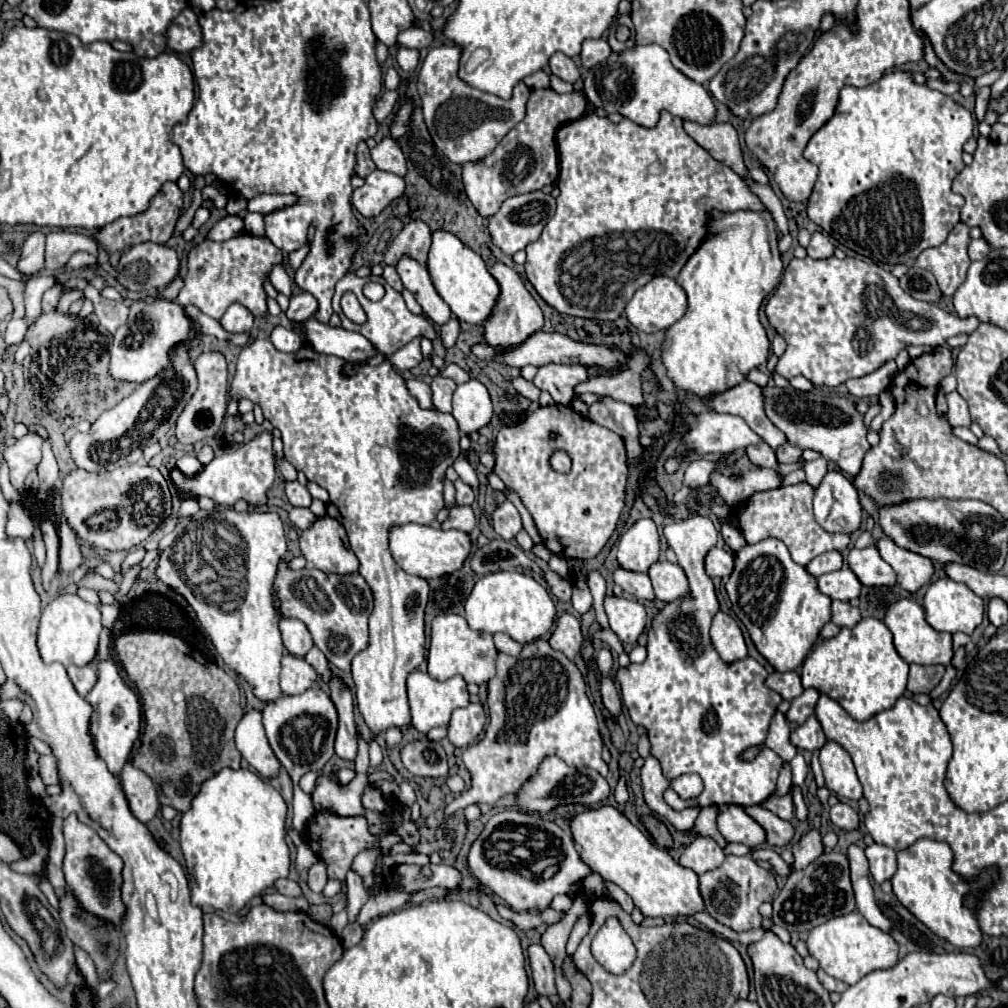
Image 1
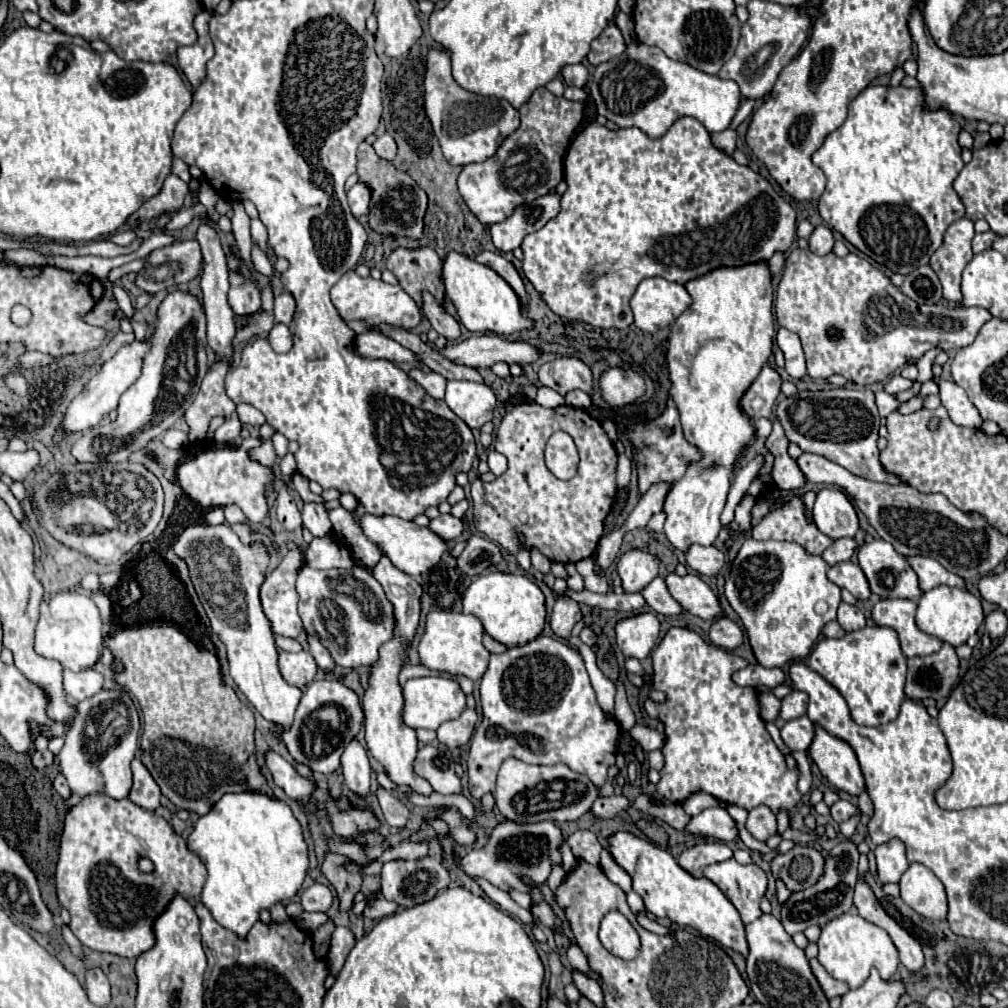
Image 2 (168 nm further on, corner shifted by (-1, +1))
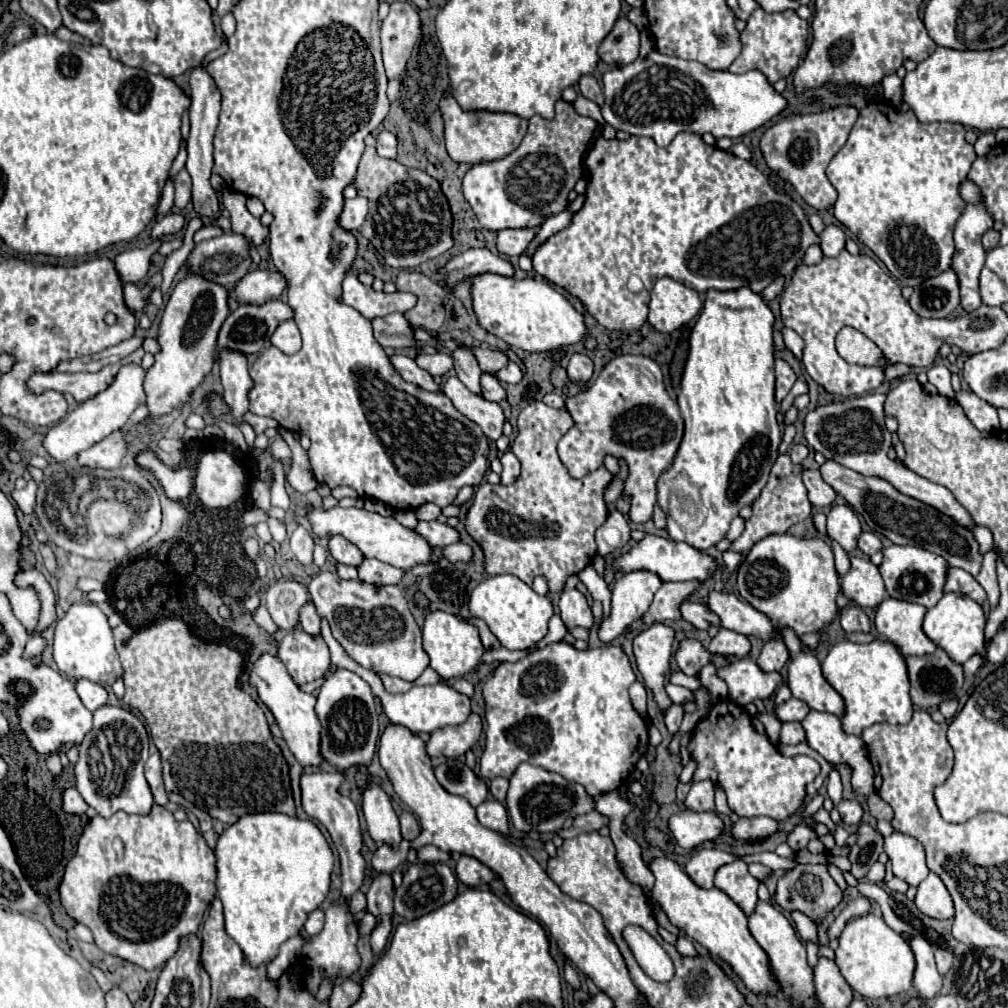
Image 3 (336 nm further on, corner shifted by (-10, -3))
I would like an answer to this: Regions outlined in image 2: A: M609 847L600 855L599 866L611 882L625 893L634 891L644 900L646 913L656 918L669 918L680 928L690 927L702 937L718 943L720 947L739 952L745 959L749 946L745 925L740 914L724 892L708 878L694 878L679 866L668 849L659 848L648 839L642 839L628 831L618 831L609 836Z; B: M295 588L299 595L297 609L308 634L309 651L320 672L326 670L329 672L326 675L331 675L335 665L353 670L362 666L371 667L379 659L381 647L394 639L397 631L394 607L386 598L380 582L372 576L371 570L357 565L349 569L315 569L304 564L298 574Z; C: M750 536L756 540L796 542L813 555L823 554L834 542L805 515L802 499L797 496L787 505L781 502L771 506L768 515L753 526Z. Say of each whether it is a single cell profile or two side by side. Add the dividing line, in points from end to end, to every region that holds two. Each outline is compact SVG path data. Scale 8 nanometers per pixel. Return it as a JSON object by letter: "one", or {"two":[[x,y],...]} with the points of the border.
{"A":{"two":[[609,847],[608,850],[613,859],[631,878],[633,890]]},"B":{"two":[[307,633],[311,632],[320,640],[335,664]]},"C":"one"}

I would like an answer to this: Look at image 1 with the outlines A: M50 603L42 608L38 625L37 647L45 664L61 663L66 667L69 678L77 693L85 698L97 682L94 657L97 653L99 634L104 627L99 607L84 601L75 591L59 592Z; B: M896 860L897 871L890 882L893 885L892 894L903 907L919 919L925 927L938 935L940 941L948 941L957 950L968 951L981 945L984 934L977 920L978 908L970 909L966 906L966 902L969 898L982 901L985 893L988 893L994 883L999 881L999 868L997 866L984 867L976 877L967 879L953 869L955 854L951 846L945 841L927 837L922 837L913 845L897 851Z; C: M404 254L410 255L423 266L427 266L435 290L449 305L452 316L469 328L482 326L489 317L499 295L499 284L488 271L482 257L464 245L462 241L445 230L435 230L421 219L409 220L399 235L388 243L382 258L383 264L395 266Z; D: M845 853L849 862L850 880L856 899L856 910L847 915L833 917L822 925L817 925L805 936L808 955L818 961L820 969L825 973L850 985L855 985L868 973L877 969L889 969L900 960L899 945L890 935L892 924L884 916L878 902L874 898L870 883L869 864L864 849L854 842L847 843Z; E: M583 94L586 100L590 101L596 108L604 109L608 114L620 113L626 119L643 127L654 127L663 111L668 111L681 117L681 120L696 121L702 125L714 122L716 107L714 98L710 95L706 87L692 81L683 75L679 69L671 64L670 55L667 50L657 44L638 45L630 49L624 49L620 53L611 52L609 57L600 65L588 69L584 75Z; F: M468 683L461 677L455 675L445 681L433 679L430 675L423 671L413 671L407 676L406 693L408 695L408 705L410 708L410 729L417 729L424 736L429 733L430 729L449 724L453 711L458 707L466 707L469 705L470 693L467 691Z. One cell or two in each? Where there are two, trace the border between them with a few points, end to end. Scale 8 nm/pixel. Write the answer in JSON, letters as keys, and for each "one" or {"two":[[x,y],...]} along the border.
{"A":{"two":[[93,663],[82,665],[69,664],[66,667]]},"B":"one","C":{"two":[[432,232],[425,261],[426,265]]},"D":{"two":[[856,910],[871,924],[889,932]]},"E":"one","F":"one"}

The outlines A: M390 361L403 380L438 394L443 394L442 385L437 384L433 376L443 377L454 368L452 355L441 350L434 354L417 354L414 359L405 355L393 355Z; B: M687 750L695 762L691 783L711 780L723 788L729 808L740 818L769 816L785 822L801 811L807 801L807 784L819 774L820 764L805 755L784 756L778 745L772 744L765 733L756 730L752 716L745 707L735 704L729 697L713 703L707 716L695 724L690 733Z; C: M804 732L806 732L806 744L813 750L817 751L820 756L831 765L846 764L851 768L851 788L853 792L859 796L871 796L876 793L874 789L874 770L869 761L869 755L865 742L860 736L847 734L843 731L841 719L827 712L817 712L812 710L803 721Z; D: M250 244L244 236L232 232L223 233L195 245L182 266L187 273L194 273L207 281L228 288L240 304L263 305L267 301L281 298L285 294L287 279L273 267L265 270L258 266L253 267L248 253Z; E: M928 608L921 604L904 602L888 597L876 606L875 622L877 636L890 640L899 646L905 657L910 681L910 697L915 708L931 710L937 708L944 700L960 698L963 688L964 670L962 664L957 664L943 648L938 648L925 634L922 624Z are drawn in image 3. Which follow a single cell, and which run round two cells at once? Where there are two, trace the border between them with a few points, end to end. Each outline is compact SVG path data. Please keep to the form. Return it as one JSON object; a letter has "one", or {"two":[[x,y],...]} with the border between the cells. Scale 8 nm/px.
{"A":{"two":[[414,359],[420,367],[432,376]]},"B":"one","C":"one","D":{"two":[[253,267],[241,277],[231,289]]},"E":{"two":[[937,648],[931,653],[924,655],[907,655],[905,657]]}}

